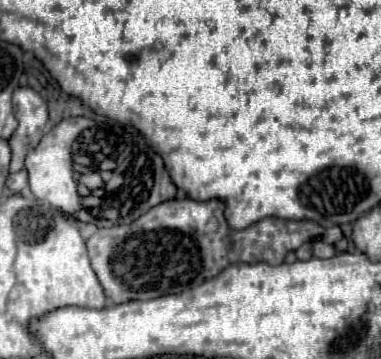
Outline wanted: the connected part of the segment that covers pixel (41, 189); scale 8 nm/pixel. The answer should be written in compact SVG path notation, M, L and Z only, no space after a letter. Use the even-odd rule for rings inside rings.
M65 118L61 120L53 130L49 130L39 146L35 150L31 150L25 158L25 168L29 174L29 188L31 194L39 200L49 202L53 208L75 216L81 210L87 212L87 208L83 208L83 196L79 196L79 184L75 182L75 140L77 136L87 130L87 118Z

